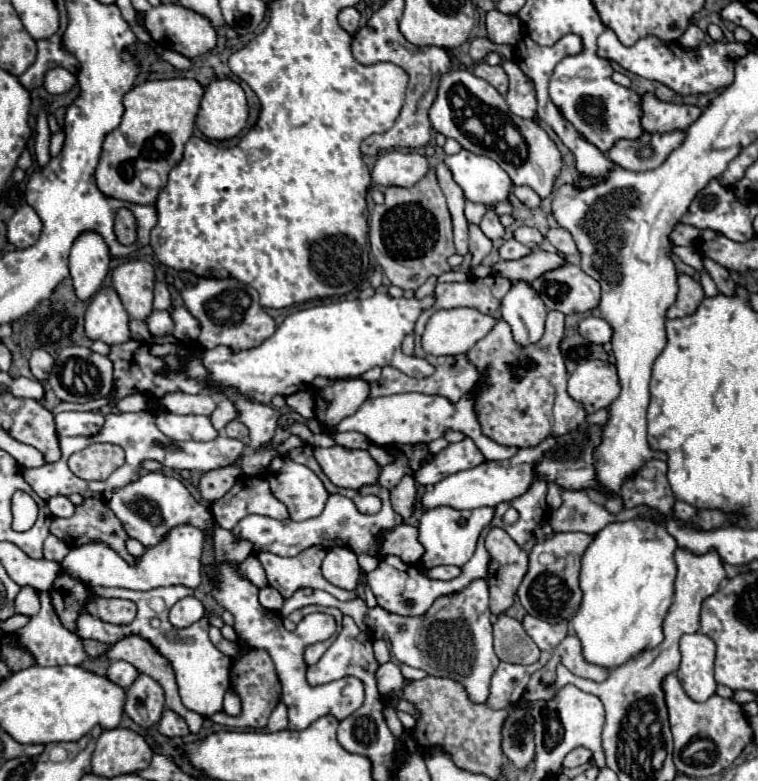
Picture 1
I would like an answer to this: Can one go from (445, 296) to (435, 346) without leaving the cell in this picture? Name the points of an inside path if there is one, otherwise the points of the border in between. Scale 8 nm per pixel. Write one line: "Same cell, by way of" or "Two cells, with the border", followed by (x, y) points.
Two cells, with the border (428, 355), (425, 354), (421, 340), (426, 323), (436, 311), (458, 309), (458, 307), (474, 307), (485, 315), (498, 317)

